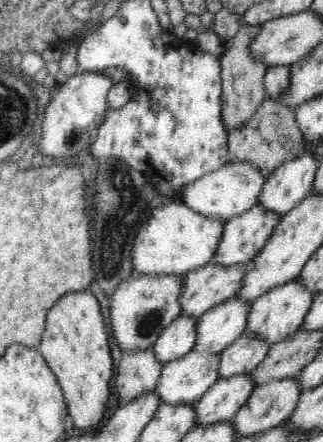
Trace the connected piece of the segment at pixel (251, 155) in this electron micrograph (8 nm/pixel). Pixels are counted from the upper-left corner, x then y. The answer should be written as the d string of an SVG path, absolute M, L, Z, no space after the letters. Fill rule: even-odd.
M267 96L248 121L228 135L228 154L231 162L248 162L265 175L276 170L284 162L292 161L298 155L305 154L305 140L303 140L303 132L296 124L294 110L275 101L274 97Z

